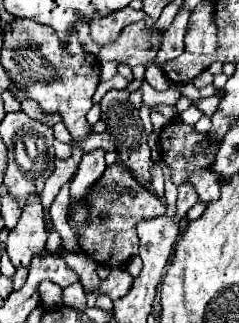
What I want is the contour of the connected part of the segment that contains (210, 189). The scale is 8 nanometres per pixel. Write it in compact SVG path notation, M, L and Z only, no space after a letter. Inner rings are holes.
M210 169L194 171L194 173L184 173L184 171L170 171L172 183L192 183L196 187L196 193L200 195L202 203L212 203L220 199L220 177L216 177Z

